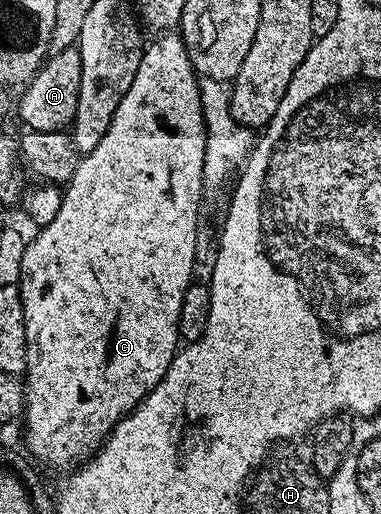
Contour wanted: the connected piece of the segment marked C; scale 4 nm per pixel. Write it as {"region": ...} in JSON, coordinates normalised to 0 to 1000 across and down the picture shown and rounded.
{"region":[[[428,62],[415,68],[417,74],[407,84],[388,88],[375,97],[375,107],[367,117],[367,130],[360,132],[360,144],[349,148],[349,163],[341,165],[339,175],[328,179],[325,191],[307,206],[304,218],[297,222],[294,239],[286,241],[283,255],[276,265],[265,268],[265,276],[255,280],[255,288],[241,294],[220,298],[207,313],[202,327],[184,354],[173,356],[171,368],[163,372],[163,393],[157,397],[157,411],[139,428],[129,430],[100,451],[102,457],[89,465],[87,461],[73,469],[66,482],[66,498],[55,498],[55,529],[50,531],[47,560],[55,568],[55,584],[66,599],[66,654],[71,656],[71,718],[66,722],[66,757],[71,761],[71,788],[66,792],[66,868],[76,877],[81,874],[79,889],[94,901],[126,899],[134,907],[176,907],[189,903],[226,901],[228,893],[249,889],[260,879],[270,858],[291,844],[294,833],[310,825],[320,813],[331,813],[336,805],[352,798],[354,788],[381,772],[388,763],[420,743],[433,732],[433,724],[444,724],[449,702],[459,698],[465,683],[475,673],[475,660],[470,654],[470,617],[475,615],[475,584],[486,576],[486,568],[507,553],[507,535],[512,529],[512,477],[517,475],[517,459],[522,457],[522,434],[528,418],[522,418],[522,399],[535,399],[538,387],[533,381],[533,329],[538,327],[538,241],[533,239],[533,220],[528,218],[528,187],[522,185],[522,158],[512,134],[501,130],[501,119],[491,107],[491,95],[480,84],[478,72],[459,62]]]}

